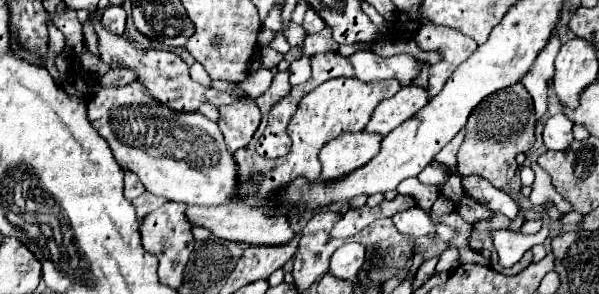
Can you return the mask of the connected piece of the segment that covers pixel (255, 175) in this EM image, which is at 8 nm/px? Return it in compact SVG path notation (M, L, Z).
M332 79L304 95L300 101L300 107L296 115L292 117L292 123L288 125L292 147L288 155L282 155L278 159L264 159L252 147L240 149L234 153L236 161L236 175L238 175L238 189L232 199L252 207L260 209L266 215L282 213L288 215L288 211L280 205L278 195L284 191L296 177L308 179L308 183L316 181L316 175L320 175L320 161L318 153L320 149L336 139L342 133L356 133L362 131L376 109L376 105L400 91L400 85L396 79L388 81L376 81L376 83L360 83L358 79Z

